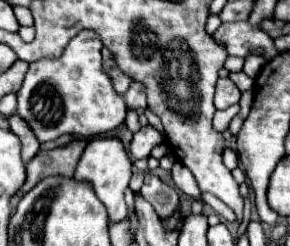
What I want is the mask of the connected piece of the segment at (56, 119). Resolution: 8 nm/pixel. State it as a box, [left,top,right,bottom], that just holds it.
[18,31,126,141]

